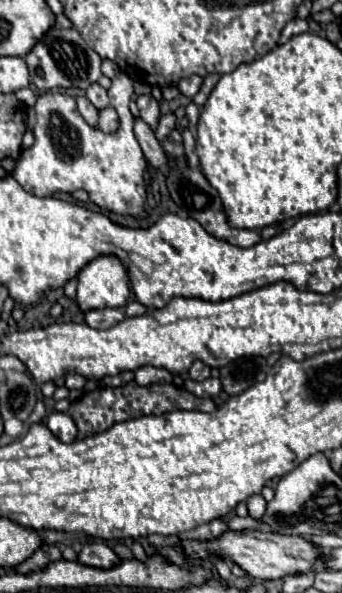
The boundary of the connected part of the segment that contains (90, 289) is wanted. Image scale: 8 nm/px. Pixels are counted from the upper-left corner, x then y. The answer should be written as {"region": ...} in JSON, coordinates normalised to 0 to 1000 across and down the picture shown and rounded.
{"region":[[[292,430],[228,457],[222,508],[240,524],[363,518],[380,497],[380,470],[363,444],[333,430]]]}

